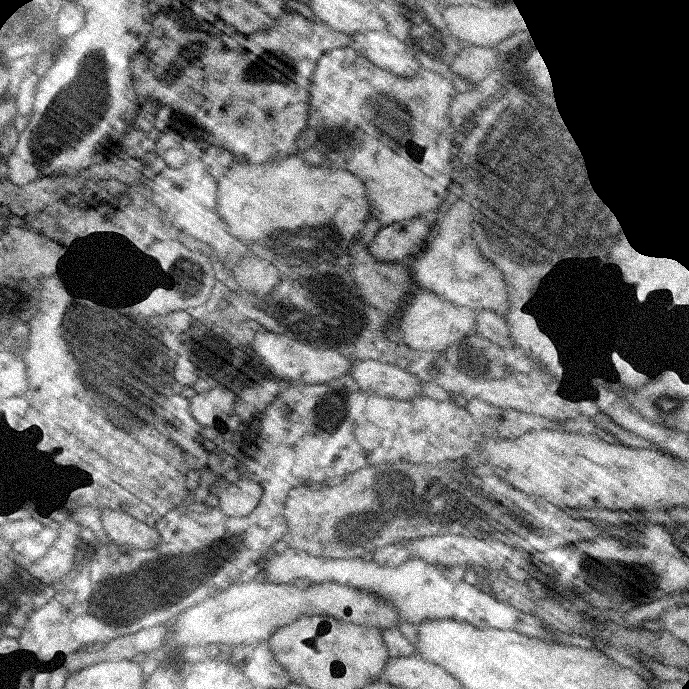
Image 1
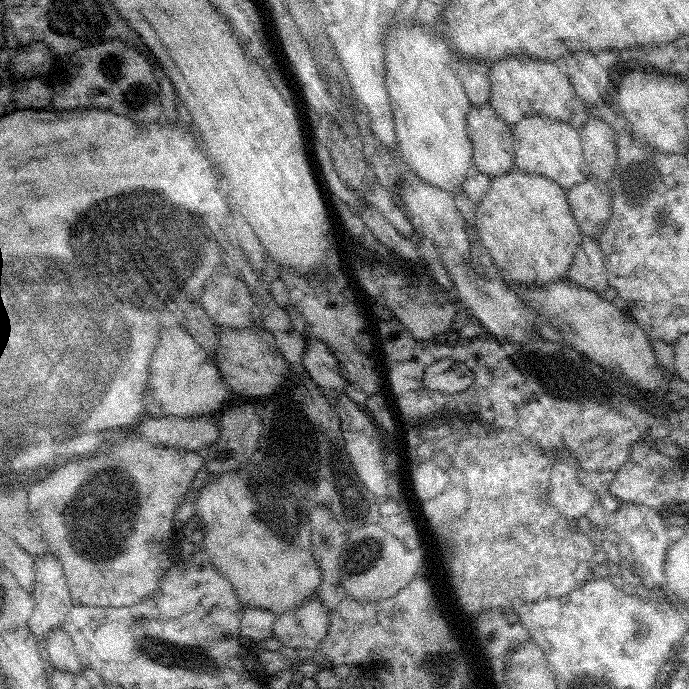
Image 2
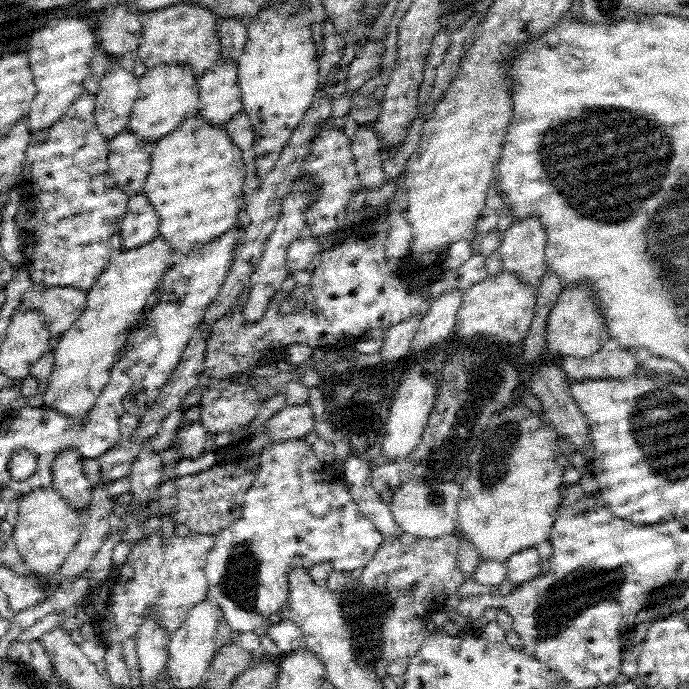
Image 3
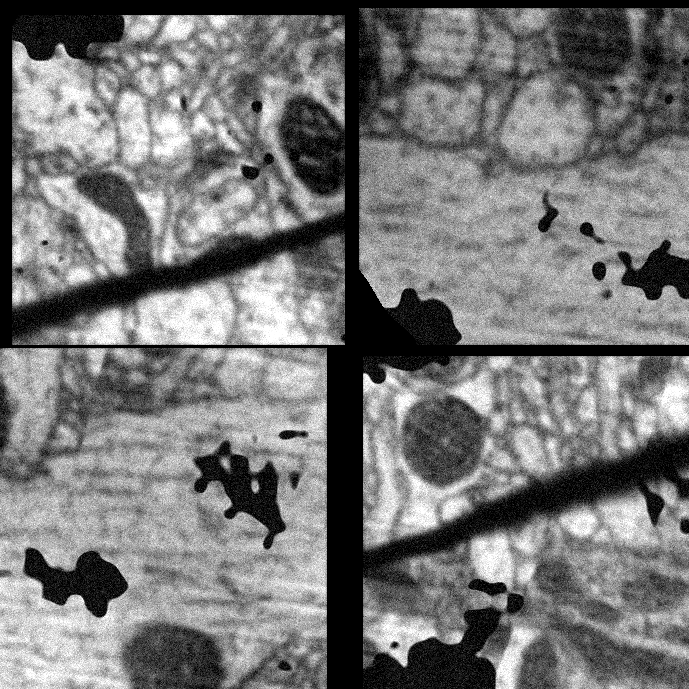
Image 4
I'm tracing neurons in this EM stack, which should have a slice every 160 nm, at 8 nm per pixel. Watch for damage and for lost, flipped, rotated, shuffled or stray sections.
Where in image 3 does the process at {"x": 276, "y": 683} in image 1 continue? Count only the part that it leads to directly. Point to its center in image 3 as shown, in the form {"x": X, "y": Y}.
{"x": 141, "y": 223}

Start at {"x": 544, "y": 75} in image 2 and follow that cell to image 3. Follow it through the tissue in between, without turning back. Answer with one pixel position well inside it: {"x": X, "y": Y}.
{"x": 187, "y": 34}

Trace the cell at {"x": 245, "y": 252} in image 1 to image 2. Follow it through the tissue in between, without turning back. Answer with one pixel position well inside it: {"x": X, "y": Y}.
{"x": 304, "y": 626}

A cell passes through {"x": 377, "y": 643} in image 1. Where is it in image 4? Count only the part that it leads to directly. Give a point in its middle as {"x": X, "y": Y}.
{"x": 183, "y": 320}

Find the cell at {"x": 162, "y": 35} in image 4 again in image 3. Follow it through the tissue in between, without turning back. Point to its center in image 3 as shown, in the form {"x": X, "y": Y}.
{"x": 23, "y": 593}

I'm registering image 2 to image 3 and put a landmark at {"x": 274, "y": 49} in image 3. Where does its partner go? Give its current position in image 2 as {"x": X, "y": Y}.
{"x": 443, "y": 123}

